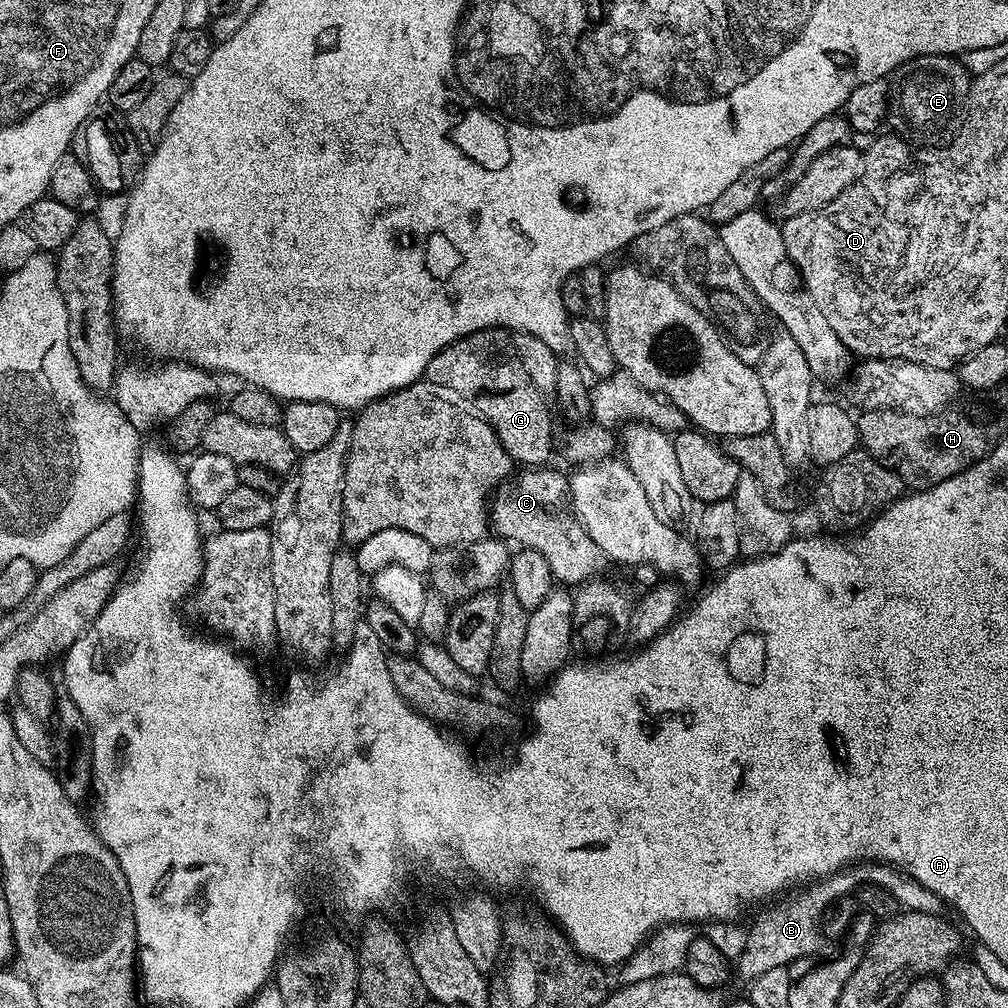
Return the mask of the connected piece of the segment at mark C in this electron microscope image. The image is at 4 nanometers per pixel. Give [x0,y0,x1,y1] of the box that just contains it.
[490,466,606,586]

